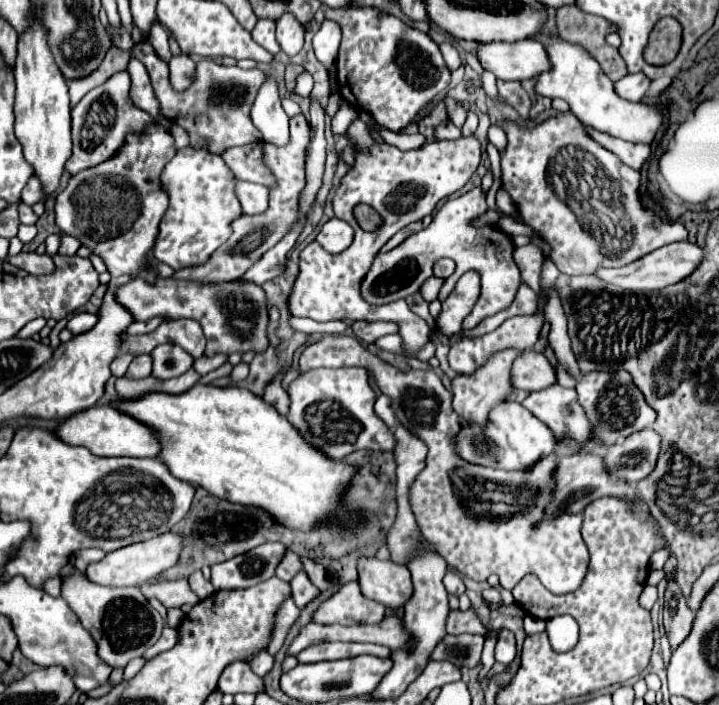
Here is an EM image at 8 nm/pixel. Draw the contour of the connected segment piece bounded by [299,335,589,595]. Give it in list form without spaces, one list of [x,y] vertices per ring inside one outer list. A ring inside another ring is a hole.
[[[323,337],[305,347],[299,365],[301,371],[317,367],[365,367],[375,375],[381,393],[393,399],[397,421],[427,443],[427,467],[411,487],[411,503],[423,537],[437,547],[447,565],[479,583],[495,573],[505,589],[513,589],[527,573],[535,573],[555,595],[573,593],[581,587],[589,565],[589,553],[579,531],[583,517],[565,515],[541,523],[545,501],[549,499],[553,455],[521,473],[467,463],[457,457],[461,421],[453,413],[451,393],[443,387],[441,379],[429,369],[397,371],[371,355],[355,337]],[[537,523],[539,527],[535,527]]]

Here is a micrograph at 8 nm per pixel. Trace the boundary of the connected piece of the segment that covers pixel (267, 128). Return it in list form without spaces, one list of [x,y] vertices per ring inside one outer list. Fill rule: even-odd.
[[[267,75],[255,103],[251,107],[251,121],[261,131],[263,139],[273,145],[289,143],[289,117],[285,115],[279,99],[277,79]]]

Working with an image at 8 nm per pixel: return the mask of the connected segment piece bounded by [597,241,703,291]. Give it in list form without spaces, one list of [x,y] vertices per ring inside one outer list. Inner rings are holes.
[[[677,241],[671,245],[665,245],[645,257],[641,257],[639,261],[633,261],[621,269],[603,269],[597,275],[603,277],[605,281],[621,287],[621,289],[629,289],[629,291],[655,291],[655,289],[665,289],[669,285],[675,285],[677,281],[683,281],[685,277],[689,277],[695,269],[699,269],[699,265],[703,263],[703,249],[697,243],[691,241]]]

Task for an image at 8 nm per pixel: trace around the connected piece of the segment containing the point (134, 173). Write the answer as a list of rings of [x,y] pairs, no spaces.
[[[157,123],[147,125],[143,131],[127,133],[125,145],[109,161],[103,161],[95,167],[79,171],[77,175],[71,175],[65,189],[57,195],[57,227],[63,233],[79,239],[83,247],[91,249],[91,253],[99,255],[105,261],[111,277],[129,273],[153,281],[155,271],[143,269],[141,265],[145,261],[147,251],[155,245],[159,221],[165,215],[165,209],[169,205],[169,195],[161,187],[161,171],[175,155],[177,155],[177,147],[173,135]]]

